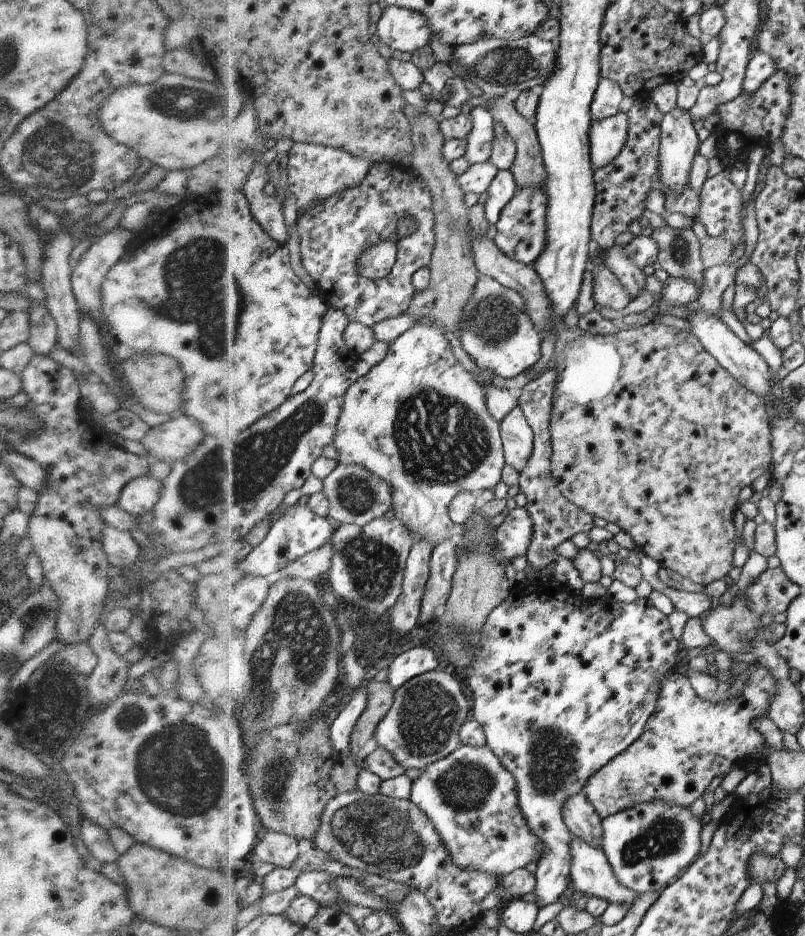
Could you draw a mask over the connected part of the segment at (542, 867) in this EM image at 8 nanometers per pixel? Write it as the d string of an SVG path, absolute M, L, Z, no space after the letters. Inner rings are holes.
M530 584L522 592L511 592L509 596L498 606L495 607L486 618L482 629L482 640L478 642L474 650L475 662L468 676L471 688L472 698L474 698L474 712L472 716L482 726L487 741L487 746L503 762L503 766L515 776L519 788L519 802L522 806L522 812L527 818L531 830L543 842L545 848L543 854L538 860L538 869L533 875L535 877L535 888L533 893L536 895L536 905L539 909L556 903L561 900L564 891L571 882L571 838L572 834L568 831L567 824L563 822L563 805L569 797L574 794L584 792L587 782L612 758L619 757L624 750L627 750L642 735L644 726L648 718L654 712L656 700L659 694L660 683L670 672L672 664L676 663L676 654L678 654L678 640L670 632L668 618L662 611L657 610L647 600L647 598L637 598L631 604L610 604L608 598L602 600L589 601L588 604L576 606L568 614L558 616L556 608L556 598L552 598L544 604L542 602L542 588L538 584Z

